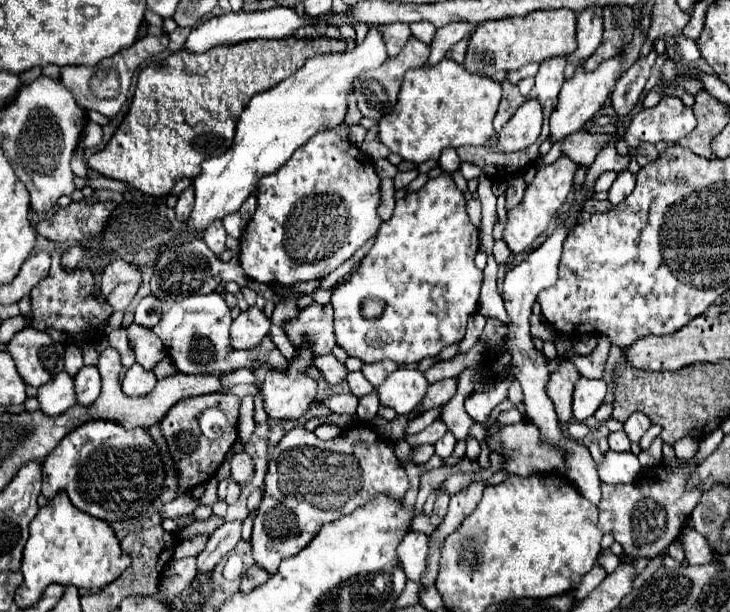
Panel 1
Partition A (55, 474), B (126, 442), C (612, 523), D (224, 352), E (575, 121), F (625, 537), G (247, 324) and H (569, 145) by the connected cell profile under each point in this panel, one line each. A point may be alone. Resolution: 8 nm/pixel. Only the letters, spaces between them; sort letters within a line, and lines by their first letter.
A B
C F
D
E
G
H

